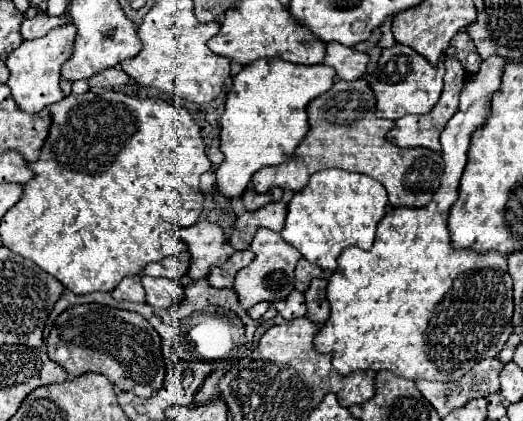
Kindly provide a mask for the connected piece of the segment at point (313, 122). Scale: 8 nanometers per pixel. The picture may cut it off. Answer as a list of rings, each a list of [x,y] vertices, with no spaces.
[[[367,76],[347,82],[337,80],[329,92],[311,100],[307,106],[309,114],[309,134],[299,144],[289,162],[279,166],[265,166],[253,174],[253,188],[257,192],[267,192],[273,186],[279,186],[287,192],[299,192],[305,188],[309,178],[325,168],[341,168],[349,172],[361,172],[377,182],[381,182],[389,194],[389,204],[423,208],[433,200],[433,194],[439,188],[445,162],[439,152],[427,148],[409,148],[401,150],[387,142],[385,134],[393,128],[393,120],[381,120],[375,114],[377,100],[369,88]]]

